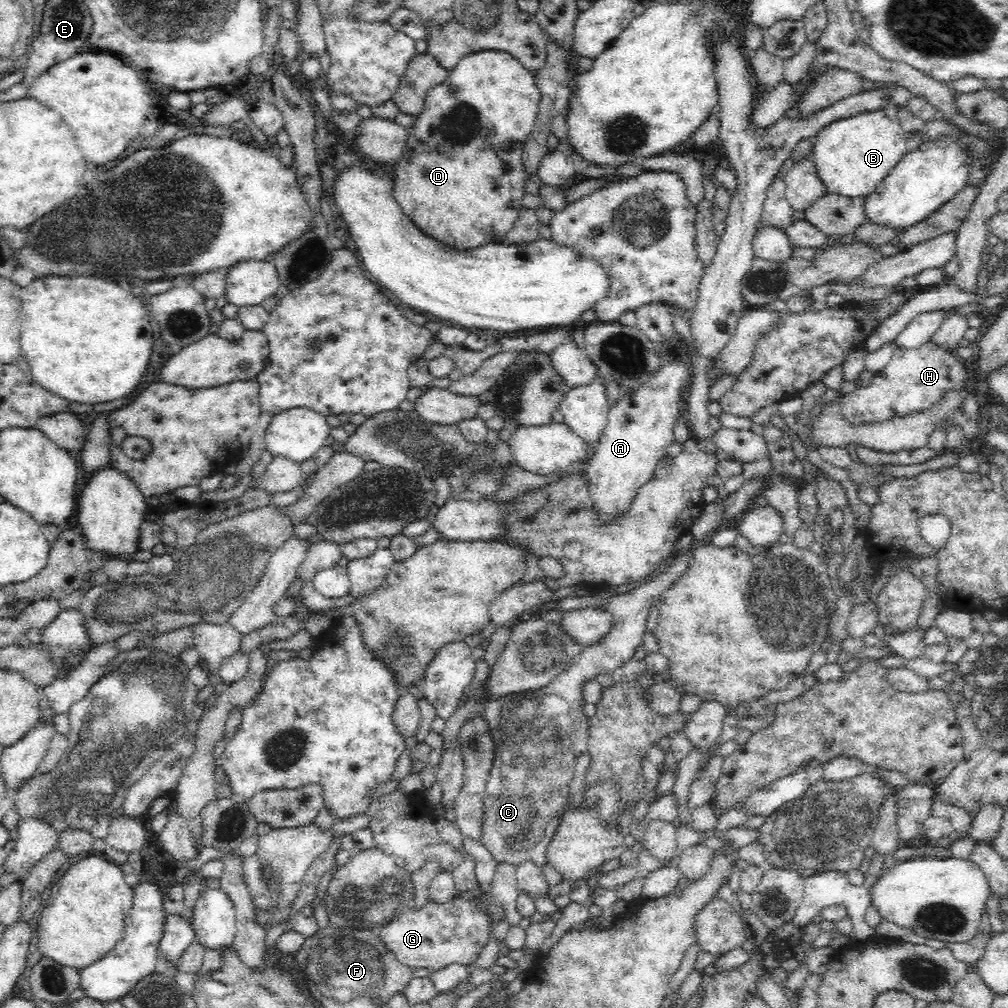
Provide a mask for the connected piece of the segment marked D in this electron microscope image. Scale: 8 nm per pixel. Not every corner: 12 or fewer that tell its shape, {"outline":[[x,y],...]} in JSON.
{"outline":[[470,53],[428,90],[394,198],[452,250],[524,206],[535,73]]}

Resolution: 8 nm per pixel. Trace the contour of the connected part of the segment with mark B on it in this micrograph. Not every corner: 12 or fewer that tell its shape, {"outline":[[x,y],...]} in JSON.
{"outline":[[896,107],[828,124],[809,158],[826,193],[875,191],[906,154]]}

